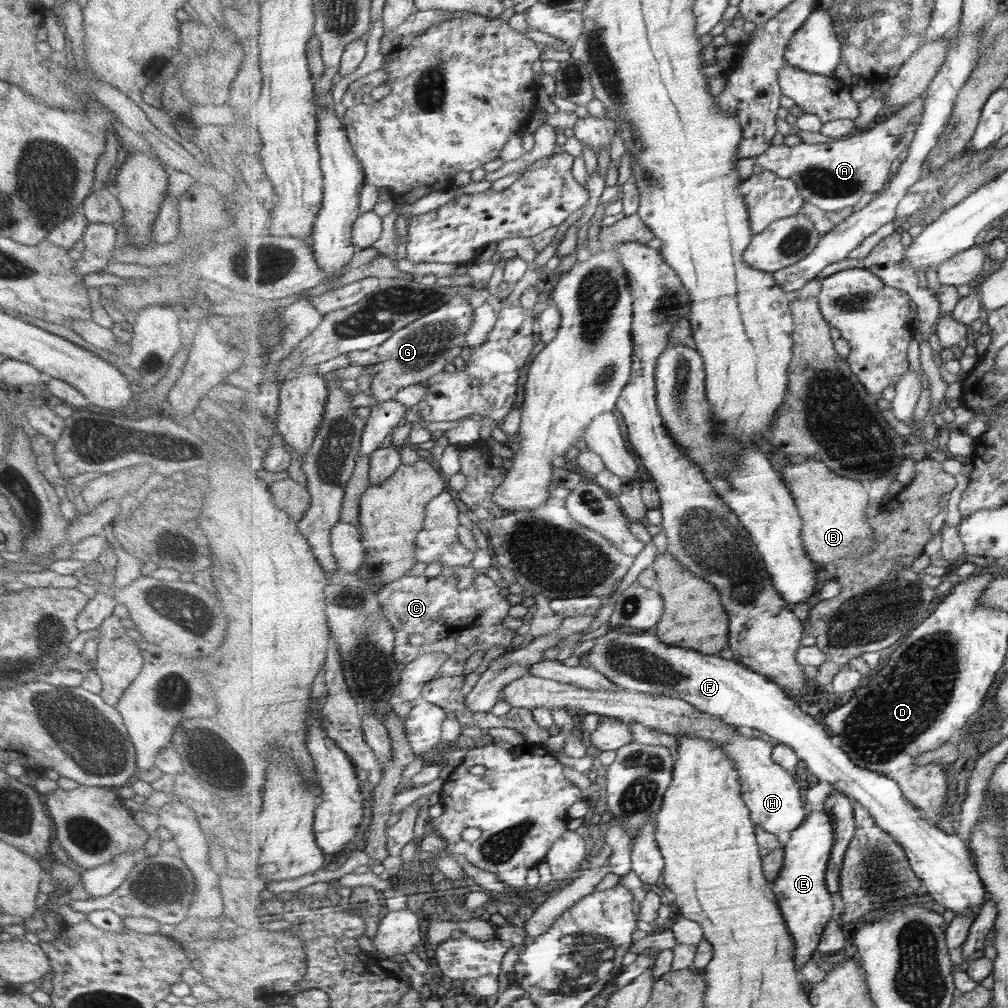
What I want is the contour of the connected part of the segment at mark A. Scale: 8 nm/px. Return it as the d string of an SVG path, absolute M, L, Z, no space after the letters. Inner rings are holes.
M924 94L900 108L888 111L876 119L861 135L853 135L832 143L794 146L781 143L771 145L767 152L755 157L755 165L771 170L781 178L794 180L799 190L811 204L827 212L837 212L855 206L865 194L883 190L891 179L893 162L903 150L909 150L916 137L920 120L924 117Z

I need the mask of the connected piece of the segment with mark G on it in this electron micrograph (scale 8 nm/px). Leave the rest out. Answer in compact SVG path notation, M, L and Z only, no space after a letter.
M453 297L438 310L395 332L376 348L374 351L381 357L381 362L376 366L376 375L367 391L374 403L393 401L395 395L403 388L427 382L461 357L467 343L467 331L473 326L475 310L477 309L469 304L467 298Z

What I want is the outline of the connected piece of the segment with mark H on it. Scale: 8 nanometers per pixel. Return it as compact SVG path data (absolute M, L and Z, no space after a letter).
M527 675L519 680L514 680L511 684L508 684L502 692L501 700L510 704L512 708L529 708L533 710L535 708L563 708L567 712L576 715L585 714L597 714L604 717L612 717L627 724L645 724L653 730L659 730L659 732L665 732L665 734L671 734L681 738L681 736L697 736L697 738L703 738L707 742L715 742L717 746L721 746L725 752L727 752L729 758L733 759L735 766L737 766L737 772L740 775L741 793L744 795L745 802L750 808L752 819L756 822L757 826L767 830L774 836L781 836L785 832L790 834L799 826L803 825L807 815L807 803L803 800L803 794L801 794L801 783L794 777L794 774L785 770L779 763L775 762L772 758L773 750L775 747L771 741L765 742L763 738L759 738L757 733L749 732L741 728L733 726L725 722L719 716L707 714L704 711L697 710L697 707L693 704L673 698L659 695L657 697L649 693L635 693L633 691L620 688L613 692L612 690L604 690L599 692L598 690L587 690L585 688L579 688L572 684L565 684L564 682L557 682L556 680L549 680L548 678L539 678L538 676Z

